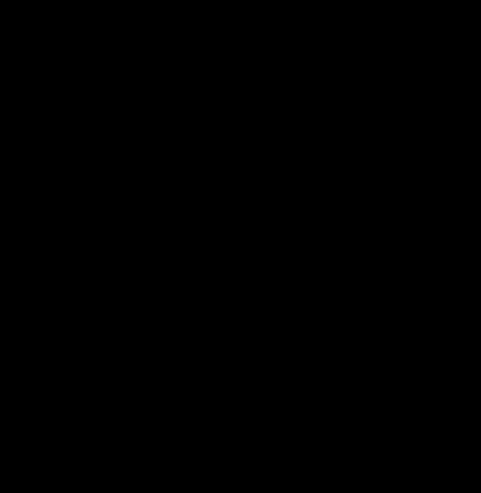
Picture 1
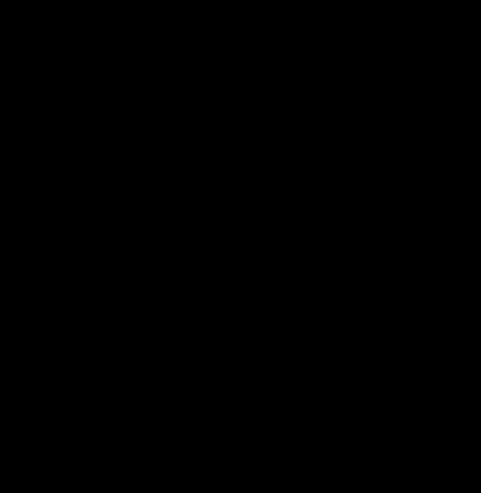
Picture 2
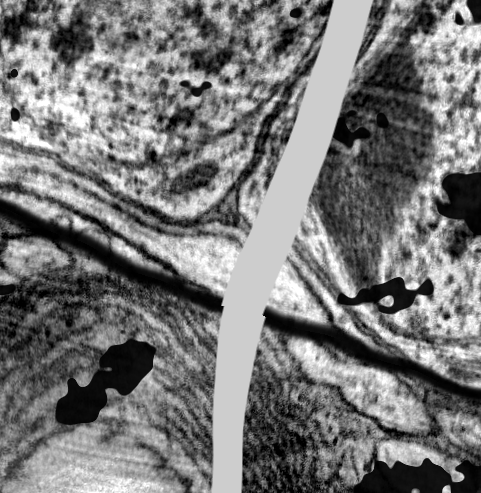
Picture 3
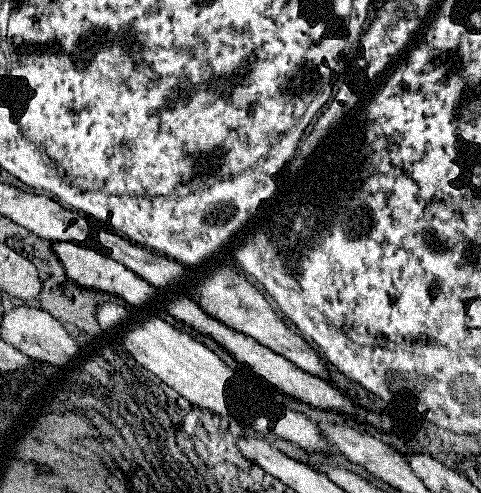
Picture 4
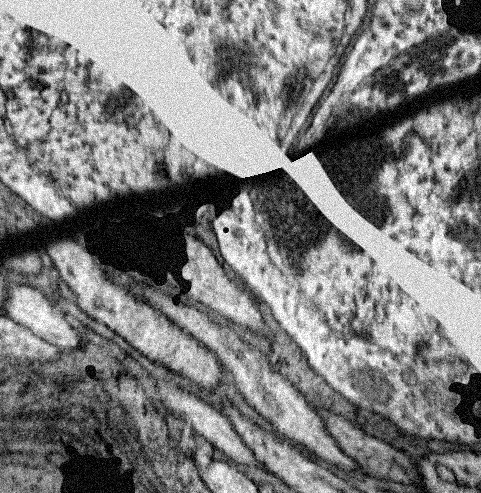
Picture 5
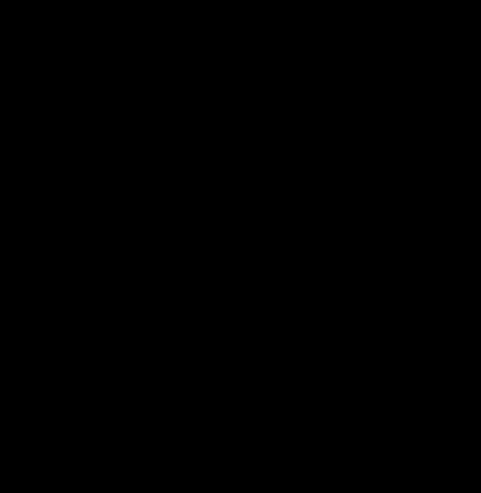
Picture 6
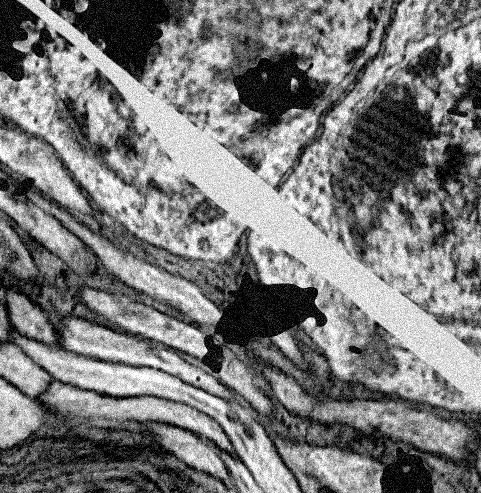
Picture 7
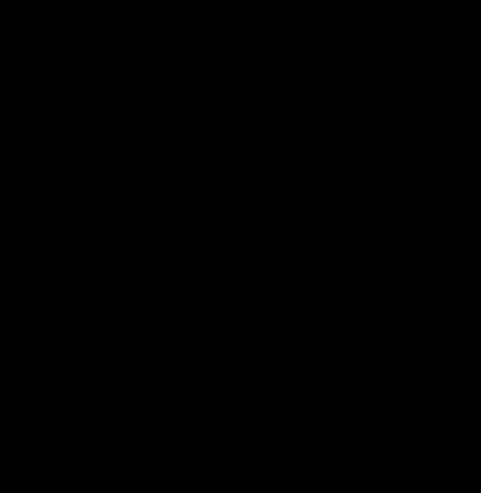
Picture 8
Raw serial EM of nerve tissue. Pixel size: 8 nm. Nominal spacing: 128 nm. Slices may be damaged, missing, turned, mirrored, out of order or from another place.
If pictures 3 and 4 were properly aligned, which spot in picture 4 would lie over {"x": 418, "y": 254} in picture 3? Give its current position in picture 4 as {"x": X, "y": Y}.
{"x": 356, "y": 254}

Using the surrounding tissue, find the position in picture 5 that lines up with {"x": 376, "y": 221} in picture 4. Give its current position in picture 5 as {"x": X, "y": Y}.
{"x": 385, "y": 212}

